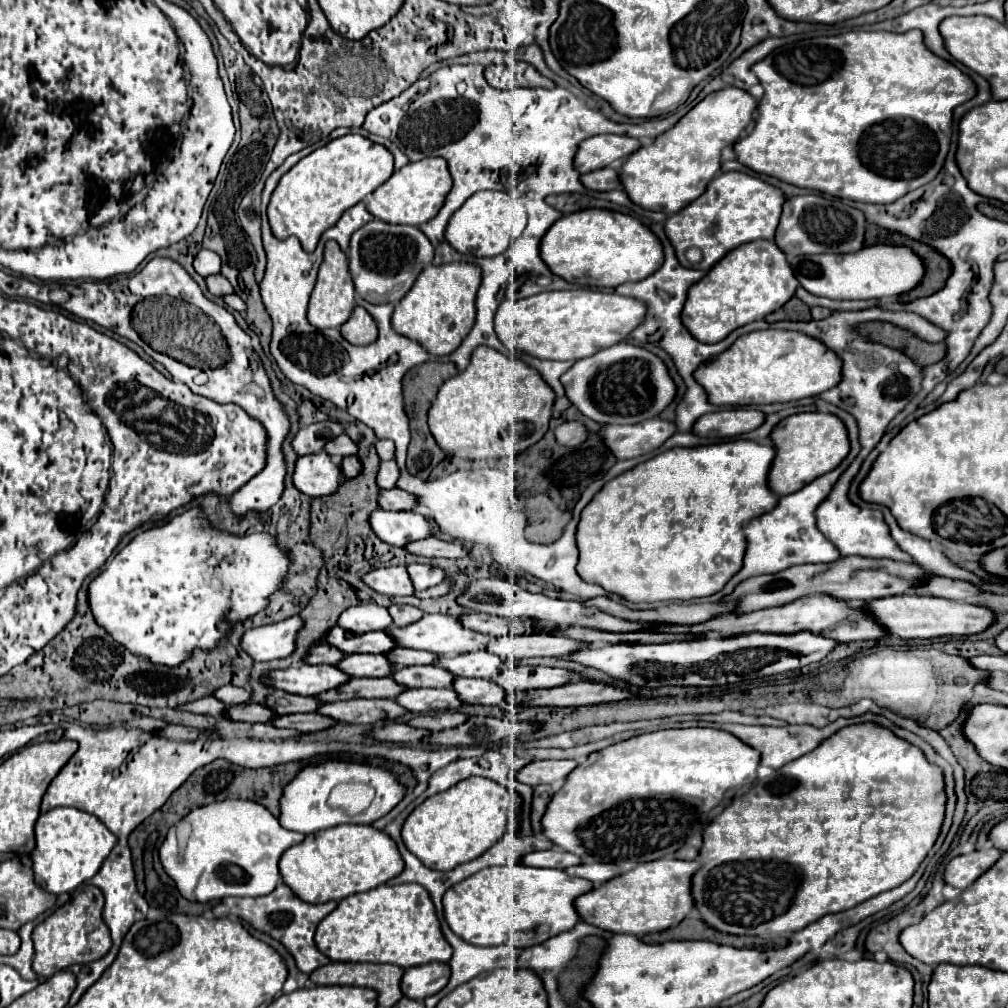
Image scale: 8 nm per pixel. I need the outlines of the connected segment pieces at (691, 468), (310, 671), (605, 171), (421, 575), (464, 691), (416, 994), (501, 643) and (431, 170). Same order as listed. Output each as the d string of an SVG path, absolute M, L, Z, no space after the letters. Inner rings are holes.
M741 438L709 446L671 448L609 480L583 510L577 526L579 576L629 602L691 600L723 590L743 566L747 548L743 526L779 504L779 496L767 486L773 458L775 448L771 444Z
M303 664L301 668L273 670L263 678L277 690L285 690L301 696L315 696L333 688L339 688L351 680L349 674L337 666L311 666Z
M601 168L595 172L589 172L585 176L581 176L581 182L591 188L591 190L615 190L621 188L621 180L619 180L619 172L613 168Z
M413 564L407 568L415 590L427 590L429 586L441 584L445 580L445 572L431 564Z
M457 678L453 688L457 690L457 694L461 694L461 698L465 698L467 704L501 706L507 702L505 688L495 682L477 682L477 678Z
M431 962L405 970L403 976L403 994L413 1000L425 1000L447 986L451 978L449 964Z
M513 634L513 636L495 638L495 640L489 644L489 652L497 654L497 656L501 656L501 658L507 658L507 660L521 660L521 658L533 658L533 656L561 656L561 658L567 658L569 654L581 650L583 646L587 646L587 644L583 644L583 642L579 642L579 640L571 640L571 638L553 636L553 634L533 634L533 636L531 636L531 634L529 634L529 636L517 636L517 634Z
M423 158L419 162L411 162L397 170L379 190L367 196L367 210L389 224L409 224L419 226L437 216L443 208L447 194L453 188L453 178L449 166L443 158Z

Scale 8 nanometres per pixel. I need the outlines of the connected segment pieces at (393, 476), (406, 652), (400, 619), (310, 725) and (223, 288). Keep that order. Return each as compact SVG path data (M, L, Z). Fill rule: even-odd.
M393 460L389 462L381 462L381 470L379 470L379 476L377 476L377 484L385 490L389 488L397 488L397 480L399 480L399 468Z
M393 648L391 652L387 652L389 656L395 658L397 666L415 666L415 664L433 664L435 660L439 660L437 654L431 652L421 652L421 650L413 650L413 648Z
M389 606L389 614L393 614L393 624L397 628L405 628L417 620L423 618L423 610L415 608L415 606Z
M287 714L287 716L279 716L275 718L271 724L279 726L279 728L295 728L299 732L319 732L319 730L327 730L339 722L335 722L335 718L329 716L321 716L321 714Z
M215 274L215 276L205 278L205 280L207 280L207 288L209 288L211 294L215 294L215 296L233 294L233 286L231 286L231 282L223 274Z

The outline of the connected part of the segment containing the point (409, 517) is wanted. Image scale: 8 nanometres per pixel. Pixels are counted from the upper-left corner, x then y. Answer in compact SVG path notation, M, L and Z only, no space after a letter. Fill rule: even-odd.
M377 510L371 514L371 526L383 542L401 548L415 540L433 538L433 526L429 518L417 512Z

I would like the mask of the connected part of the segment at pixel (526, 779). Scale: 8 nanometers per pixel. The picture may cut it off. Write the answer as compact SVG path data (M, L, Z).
M537 760L521 770L515 770L513 776L515 780L529 786L553 784L557 780L565 780L575 770L575 766L577 766L575 760Z

